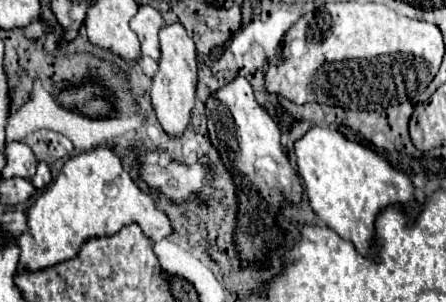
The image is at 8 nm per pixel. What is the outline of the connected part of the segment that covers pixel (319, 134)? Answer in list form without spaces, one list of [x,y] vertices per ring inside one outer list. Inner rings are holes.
[[[313,125],[301,139],[295,141],[297,173],[305,183],[309,203],[321,223],[331,227],[339,237],[351,241],[359,253],[371,255],[371,241],[375,237],[375,217],[389,203],[401,203],[417,213],[419,203],[413,195],[411,179],[395,171],[373,149],[345,139],[333,127]]]

